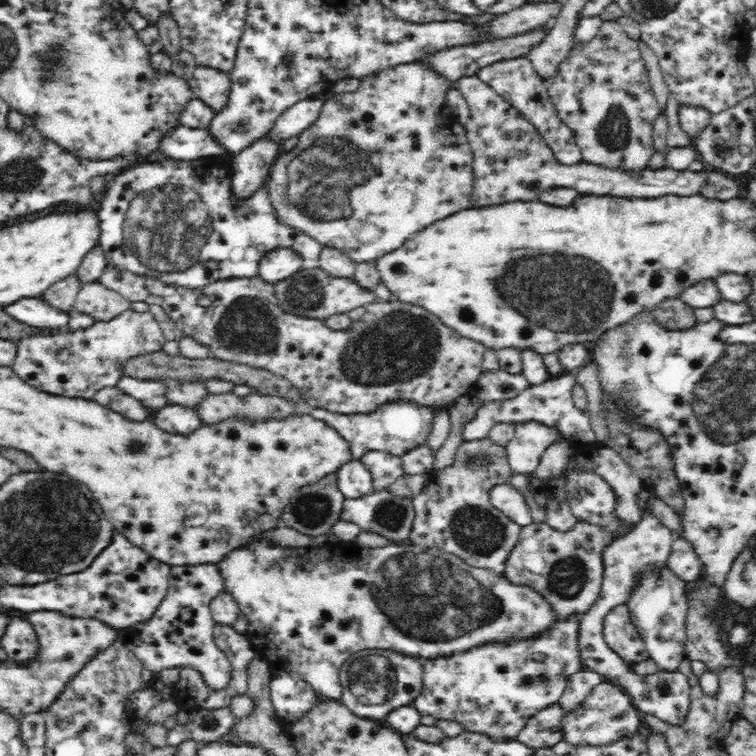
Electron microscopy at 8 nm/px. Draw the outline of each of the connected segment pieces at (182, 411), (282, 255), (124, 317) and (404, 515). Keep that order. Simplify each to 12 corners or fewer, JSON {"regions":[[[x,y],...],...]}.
{"regions":[[[170,404],[154,412],[166,432],[188,436],[202,426],[198,410]],[[288,248],[269,250],[257,275],[276,283],[304,268]],[[150,311],[30,333],[12,369],[91,399],[166,337]],[[388,488],[346,498],[342,519],[408,541],[413,498]]]}

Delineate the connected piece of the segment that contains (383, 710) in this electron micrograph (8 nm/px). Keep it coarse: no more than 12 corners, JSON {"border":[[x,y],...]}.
{"border":[[382,649],[352,653],[340,701],[383,723],[413,705],[422,660]]}

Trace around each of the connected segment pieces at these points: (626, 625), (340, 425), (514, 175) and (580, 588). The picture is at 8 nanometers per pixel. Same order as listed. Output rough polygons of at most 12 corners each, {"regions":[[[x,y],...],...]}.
{"regions":[[[626,604],[604,620],[608,646],[632,666],[649,658]],[[383,404],[368,414],[312,408],[349,444],[402,456],[427,440],[436,408]],[[477,76],[472,207],[580,196],[700,195],[709,172],[560,164],[522,113]],[[577,520],[521,527],[502,574],[559,622],[598,600],[615,532]]]}

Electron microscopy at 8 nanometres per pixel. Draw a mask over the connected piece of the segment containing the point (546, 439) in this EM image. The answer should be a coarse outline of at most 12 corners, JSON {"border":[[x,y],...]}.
{"border":[[540,422],[516,423],[506,446],[512,472],[528,475],[562,439]]}

